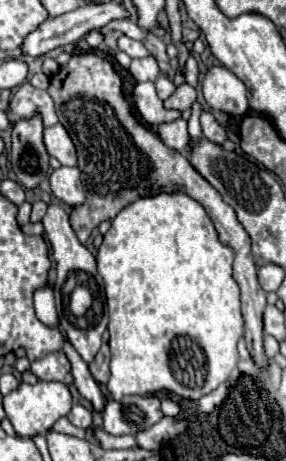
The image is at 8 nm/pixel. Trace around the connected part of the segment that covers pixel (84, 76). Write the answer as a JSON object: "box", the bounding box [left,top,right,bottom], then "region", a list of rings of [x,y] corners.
{"box":[48,52,268,366],"region":[[[92,52],[70,58],[70,62],[50,78],[48,94],[56,104],[60,124],[68,130],[78,150],[78,168],[82,170],[82,182],[86,188],[84,204],[74,206],[70,212],[70,224],[78,240],[84,244],[102,220],[112,220],[126,204],[132,204],[140,196],[154,196],[154,192],[160,192],[162,188],[184,190],[204,206],[216,226],[220,242],[234,250],[234,280],[240,286],[248,352],[256,364],[266,366],[268,358],[262,350],[262,312],[266,308],[266,292],[256,278],[256,264],[250,256],[250,238],[242,224],[238,224],[234,210],[222,200],[220,192],[196,172],[188,158],[164,146],[150,126],[142,126],[134,118],[130,104],[122,94],[122,80],[106,58],[92,58]]]}

